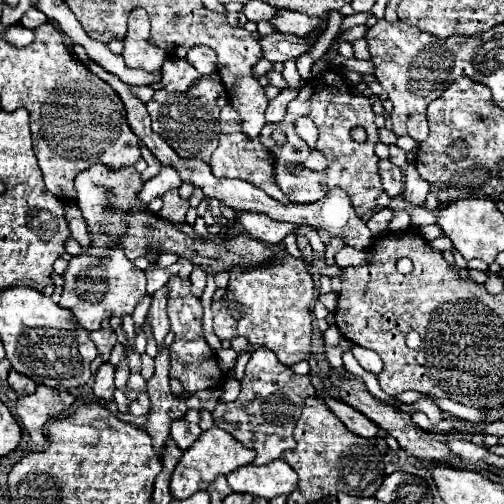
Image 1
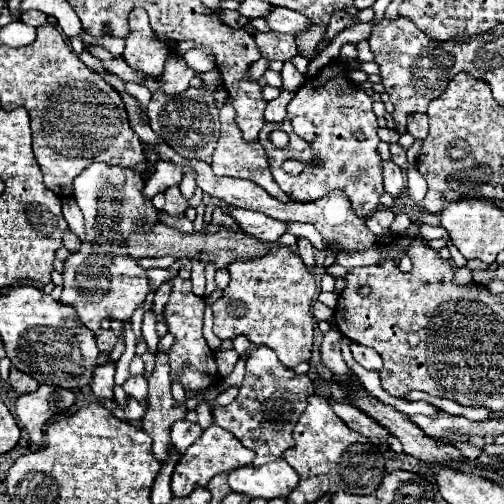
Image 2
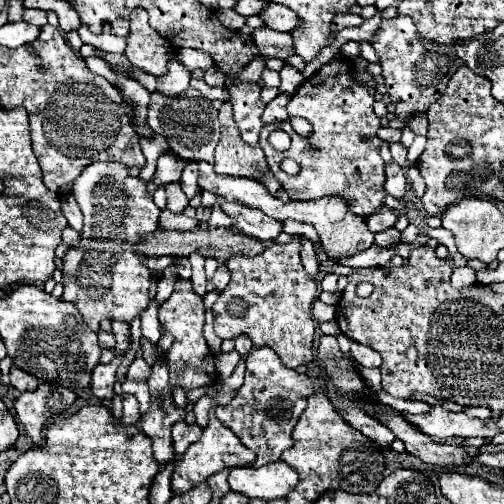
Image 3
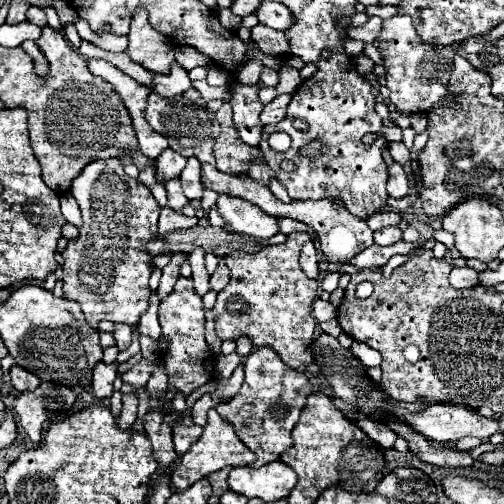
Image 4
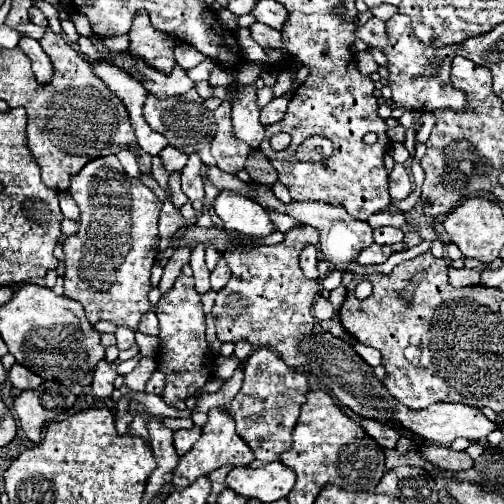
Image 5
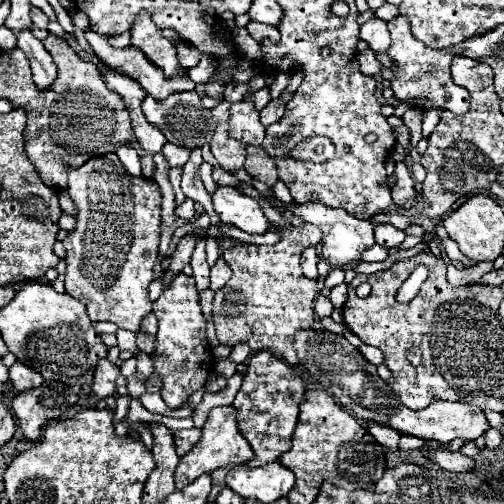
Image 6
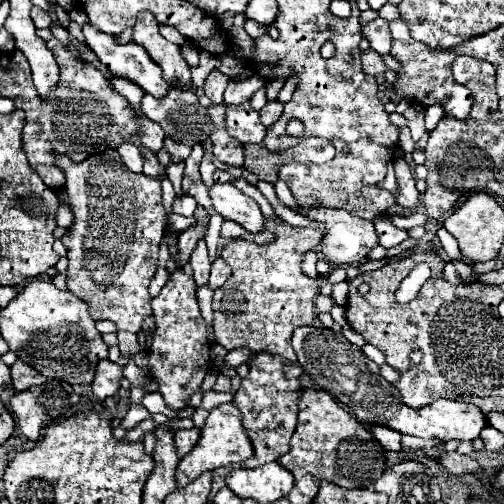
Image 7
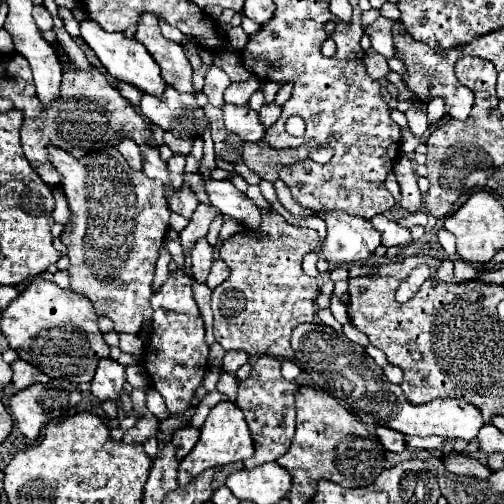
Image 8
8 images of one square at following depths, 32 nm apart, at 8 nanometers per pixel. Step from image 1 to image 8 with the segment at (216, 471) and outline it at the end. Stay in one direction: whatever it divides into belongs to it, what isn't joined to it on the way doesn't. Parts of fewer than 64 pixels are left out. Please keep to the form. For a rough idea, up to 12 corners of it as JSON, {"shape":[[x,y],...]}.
{"shape":[[240,408],[210,410],[178,466],[184,488],[200,472],[242,462],[254,442]]}

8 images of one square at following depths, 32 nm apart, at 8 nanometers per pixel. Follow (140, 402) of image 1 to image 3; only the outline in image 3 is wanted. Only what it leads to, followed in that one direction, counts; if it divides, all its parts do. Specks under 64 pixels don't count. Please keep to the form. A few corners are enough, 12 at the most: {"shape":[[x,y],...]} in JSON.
{"shape":[[134,396],[124,398],[124,424],[138,424],[142,412]]}

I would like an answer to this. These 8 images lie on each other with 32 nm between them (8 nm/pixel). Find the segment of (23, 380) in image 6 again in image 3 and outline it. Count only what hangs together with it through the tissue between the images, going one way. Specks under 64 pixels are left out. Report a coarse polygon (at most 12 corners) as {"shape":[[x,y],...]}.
{"shape":[[20,368],[10,370],[10,384],[18,392],[32,392],[38,380]]}

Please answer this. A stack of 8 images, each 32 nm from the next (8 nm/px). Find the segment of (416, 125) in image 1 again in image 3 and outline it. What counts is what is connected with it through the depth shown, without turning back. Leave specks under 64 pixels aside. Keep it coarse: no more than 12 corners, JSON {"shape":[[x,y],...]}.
{"shape":[[426,114],[410,116],[408,128],[416,136],[426,136]]}

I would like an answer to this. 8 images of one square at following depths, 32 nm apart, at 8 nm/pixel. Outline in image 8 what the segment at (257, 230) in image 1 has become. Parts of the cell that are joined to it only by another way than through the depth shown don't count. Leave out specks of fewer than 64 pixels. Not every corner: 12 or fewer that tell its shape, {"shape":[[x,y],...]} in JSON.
{"shape":[[204,180],[212,206],[248,230],[262,214],[230,180]]}

